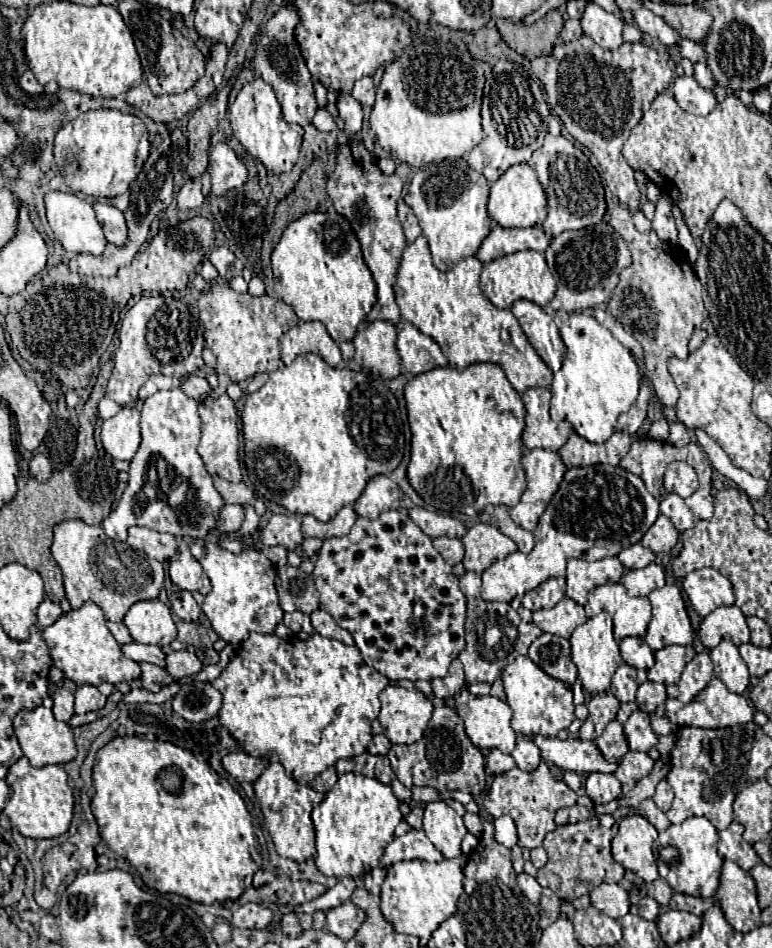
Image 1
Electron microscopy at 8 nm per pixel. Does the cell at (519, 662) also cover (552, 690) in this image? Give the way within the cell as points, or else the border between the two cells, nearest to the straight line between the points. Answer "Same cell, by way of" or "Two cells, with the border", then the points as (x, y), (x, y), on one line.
Same cell, by way of (545, 690)

